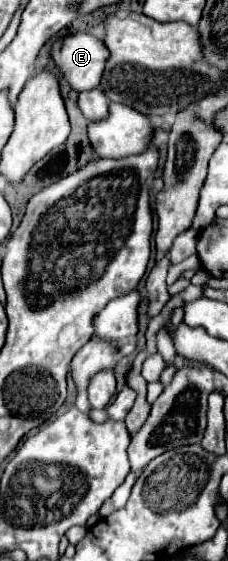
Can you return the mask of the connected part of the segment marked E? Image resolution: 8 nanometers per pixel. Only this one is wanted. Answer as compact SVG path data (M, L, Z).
M75 33L53 43L53 59L75 91L89 91L101 83L109 49L89 33Z

